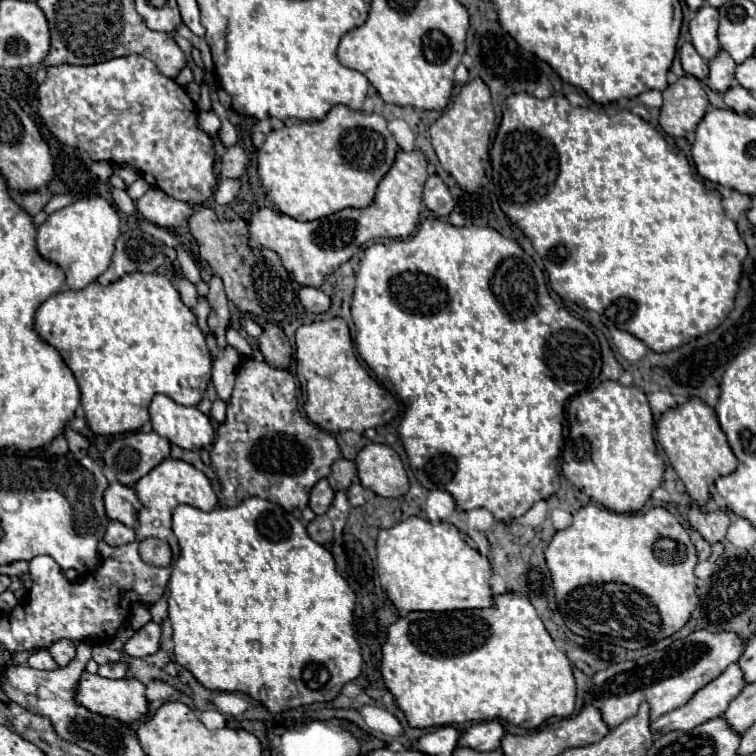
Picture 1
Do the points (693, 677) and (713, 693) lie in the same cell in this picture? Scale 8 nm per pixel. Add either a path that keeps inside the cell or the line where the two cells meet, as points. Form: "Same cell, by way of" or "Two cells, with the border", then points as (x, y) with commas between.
Two cells, with the border (672, 711), (686, 705), (697, 691), (700, 691), (705, 685), (712, 683), (713, 679), (717, 679), (719, 675), (722, 675), (729, 665), (738, 663)

